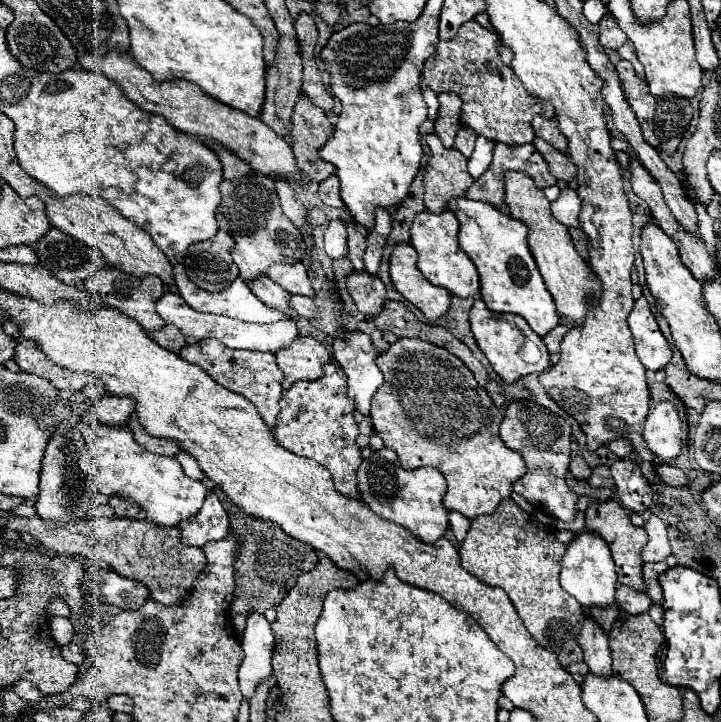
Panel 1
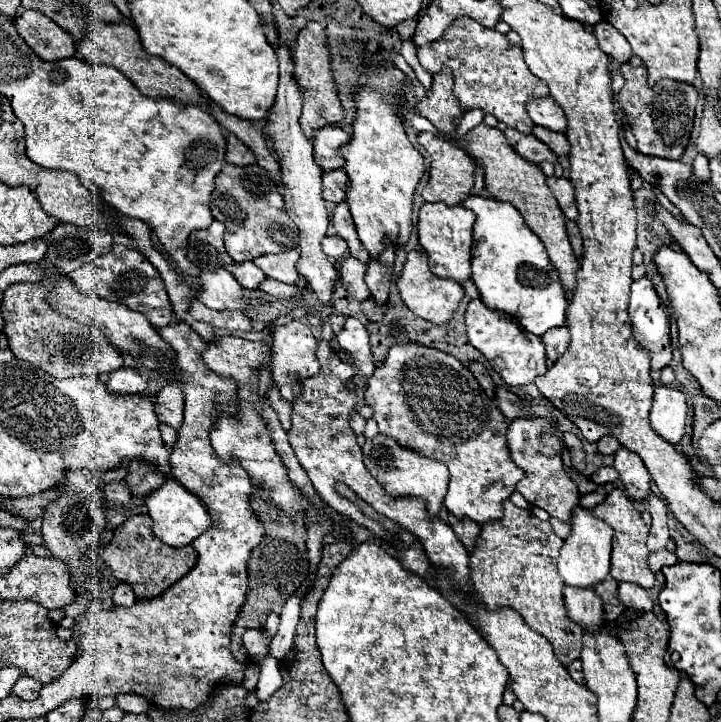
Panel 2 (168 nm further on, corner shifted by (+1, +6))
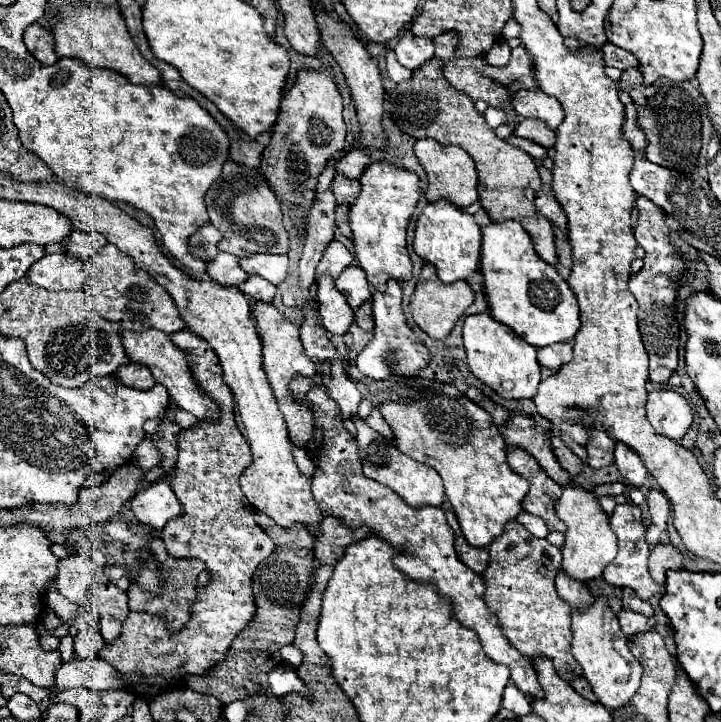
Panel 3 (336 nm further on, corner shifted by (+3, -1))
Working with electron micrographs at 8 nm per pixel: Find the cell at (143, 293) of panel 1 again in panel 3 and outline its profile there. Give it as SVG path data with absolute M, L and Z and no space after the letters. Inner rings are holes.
M108 243L108 247L92 255L90 261L84 265L84 271L88 275L84 283L84 293L88 295L88 299L92 299L92 307L96 307L96 311L104 319L118 323L122 329L144 331L154 327L170 335L186 327L168 291L160 287L144 269L136 267L132 257L120 253L114 245Z

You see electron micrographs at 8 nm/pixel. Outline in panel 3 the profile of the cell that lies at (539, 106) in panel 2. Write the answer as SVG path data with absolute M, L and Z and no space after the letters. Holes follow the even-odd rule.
M518 91L514 107L520 117L542 121L550 129L558 129L558 125L564 121L564 109L560 101L542 91Z

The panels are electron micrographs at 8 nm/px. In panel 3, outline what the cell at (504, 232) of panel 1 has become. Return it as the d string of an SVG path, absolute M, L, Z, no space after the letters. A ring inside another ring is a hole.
M518 221L490 223L490 225L482 227L482 245L480 245L480 265L478 265L478 269L480 269L482 279L484 279L482 287L484 287L484 295L488 299L490 315L496 321L508 325L526 343L530 343L534 347L546 347L546 345L552 345L552 343L560 343L560 341L570 341L576 335L576 331L580 329L578 303L576 303L576 297L574 297L572 289L558 275L554 265L544 263L536 255L532 239L528 237L528 233L524 231L524 227Z

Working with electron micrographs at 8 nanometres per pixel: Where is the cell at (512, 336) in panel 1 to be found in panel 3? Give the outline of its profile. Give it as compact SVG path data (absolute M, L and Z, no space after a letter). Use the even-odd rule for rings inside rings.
M488 311L468 315L464 321L464 347L470 371L504 399L534 397L540 383L538 349L516 337L506 325L496 321Z

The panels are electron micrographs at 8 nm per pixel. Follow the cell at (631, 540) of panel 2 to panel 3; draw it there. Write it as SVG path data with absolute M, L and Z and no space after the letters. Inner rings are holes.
M634 503L616 505L616 509L608 517L608 521L610 521L612 531L618 537L618 555L616 555L616 559L612 563L606 565L602 577L606 579L608 585L614 585L614 587L630 587L630 589L636 591L636 595L640 599L648 601L658 591L658 585L656 585L656 581L648 573L646 561L648 561L648 555L650 555L650 547L648 547L648 543L644 539L646 529L642 525L642 513L640 513L638 505L634 505Z

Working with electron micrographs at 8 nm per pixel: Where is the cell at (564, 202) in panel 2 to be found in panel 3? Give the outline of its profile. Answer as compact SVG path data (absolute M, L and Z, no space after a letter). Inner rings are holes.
M540 167L538 173L540 173L540 179L542 179L542 189L540 191L530 191L532 193L532 203L556 227L560 227L562 231L566 231L568 217L564 215L564 209L556 203L556 197L552 195L552 171L548 171L546 167Z

